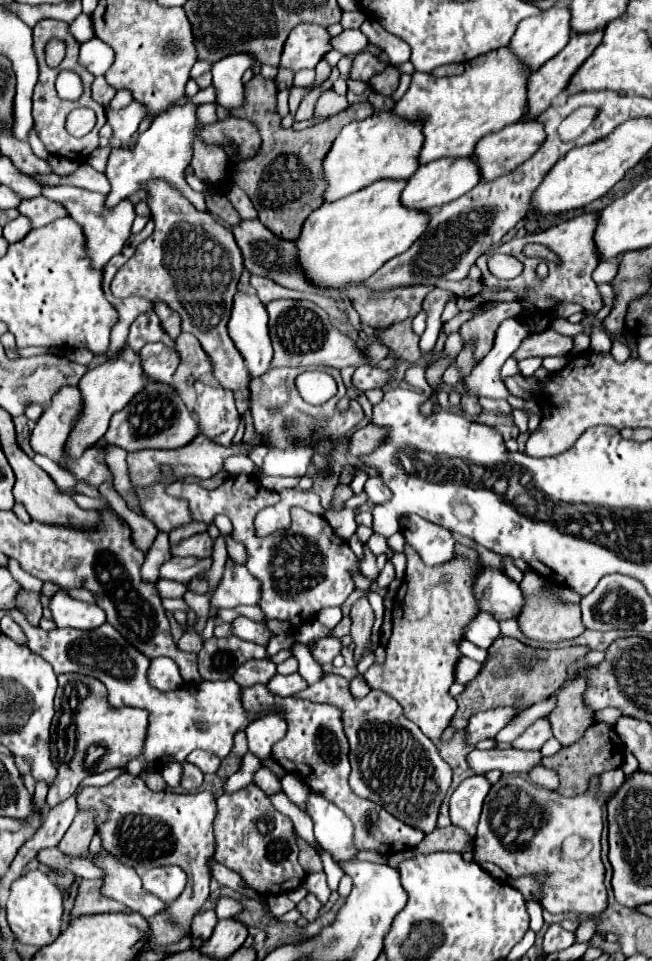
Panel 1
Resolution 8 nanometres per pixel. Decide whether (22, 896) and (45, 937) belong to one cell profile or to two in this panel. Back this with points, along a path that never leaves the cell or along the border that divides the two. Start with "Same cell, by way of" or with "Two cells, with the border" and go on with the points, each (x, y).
Same cell, by way of (31, 918)

